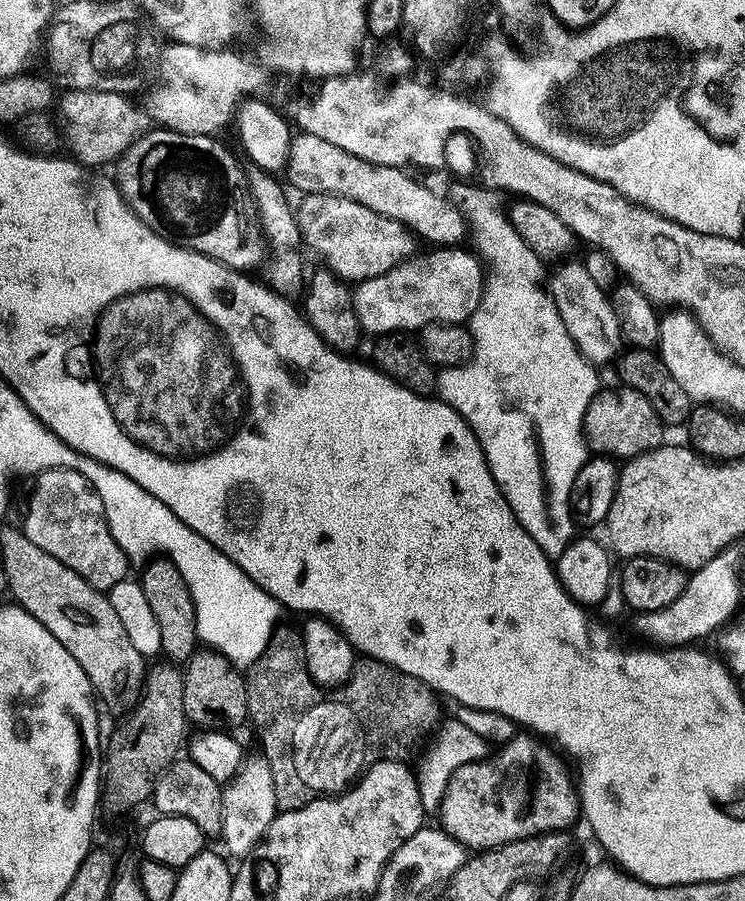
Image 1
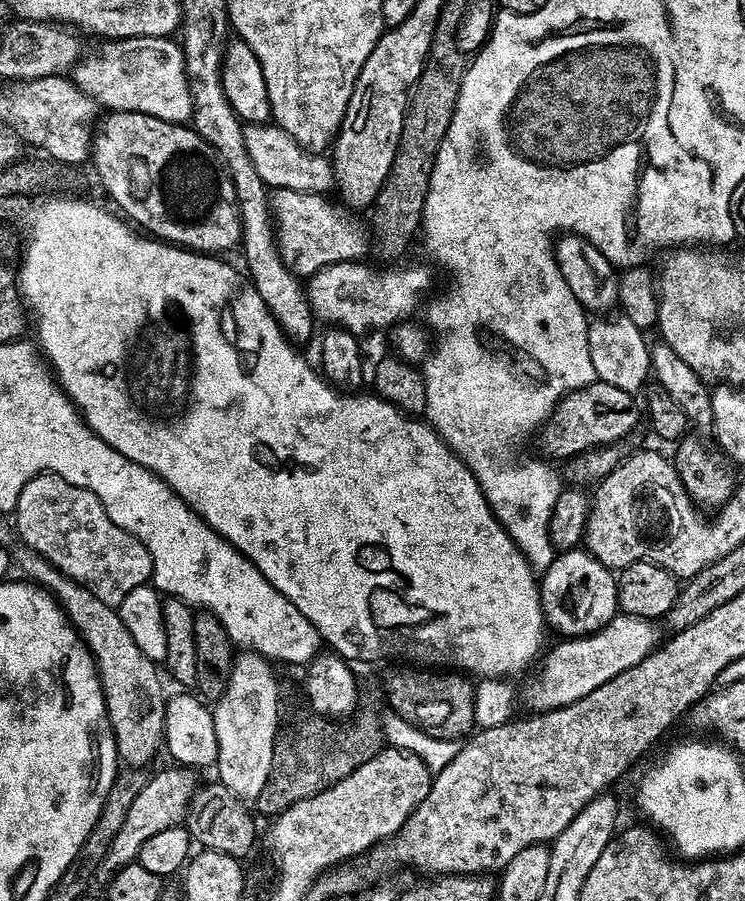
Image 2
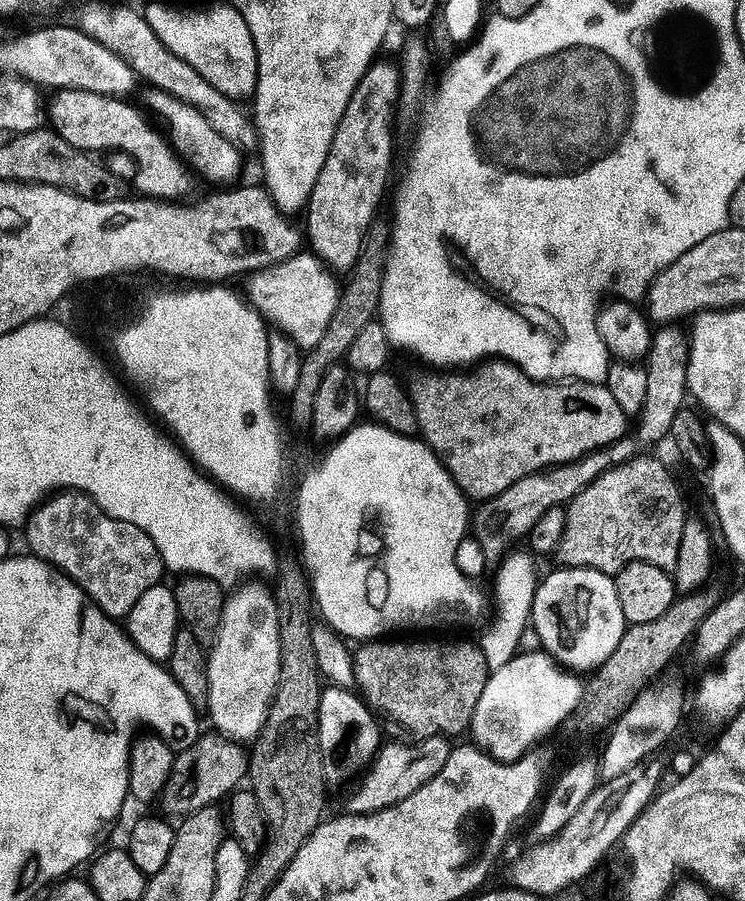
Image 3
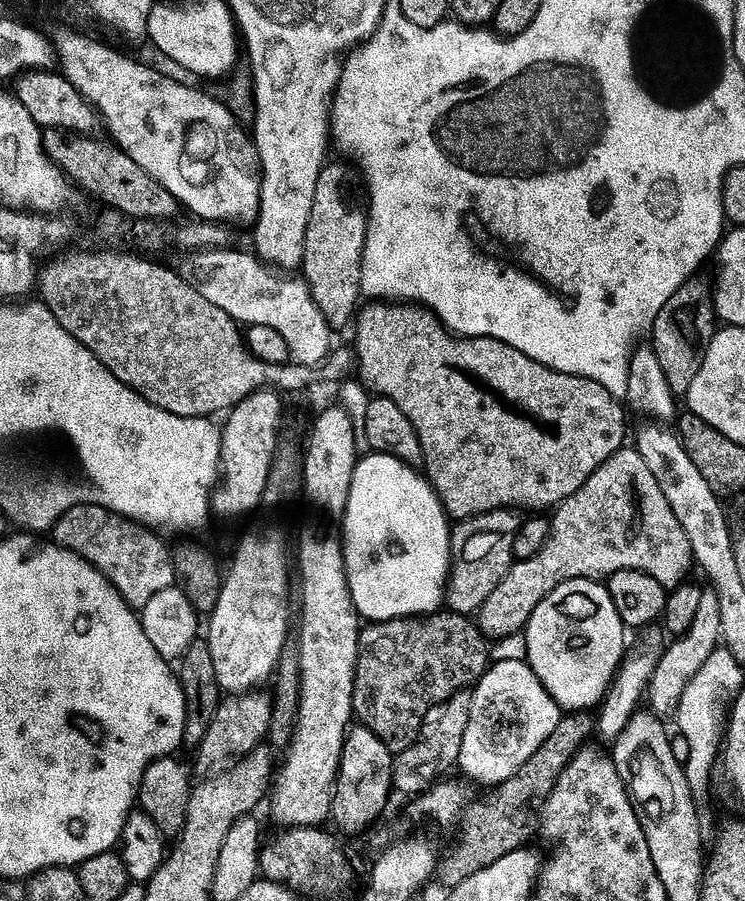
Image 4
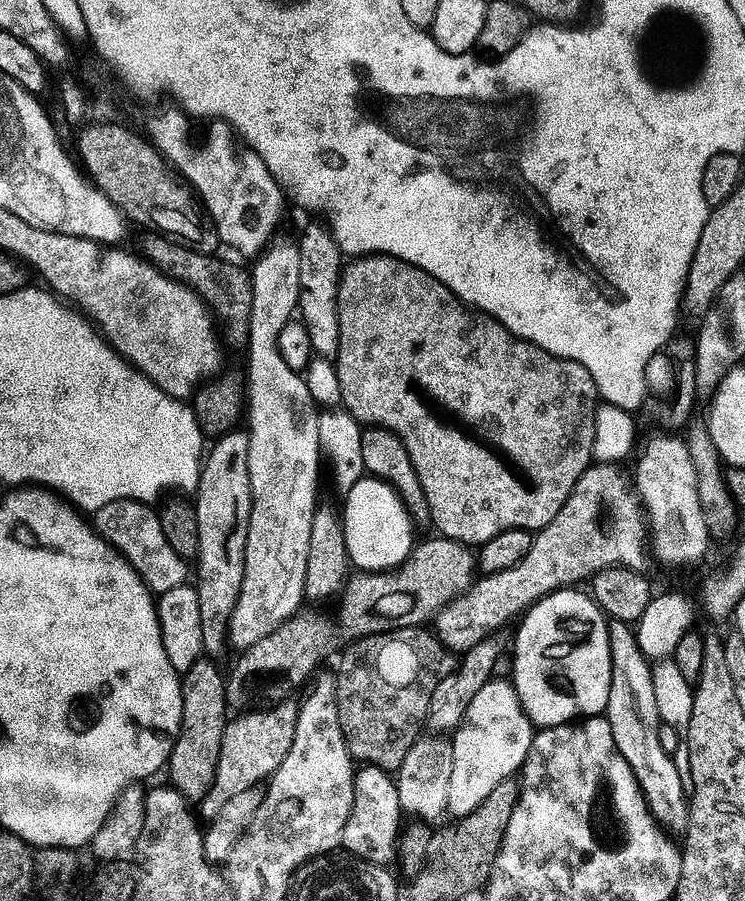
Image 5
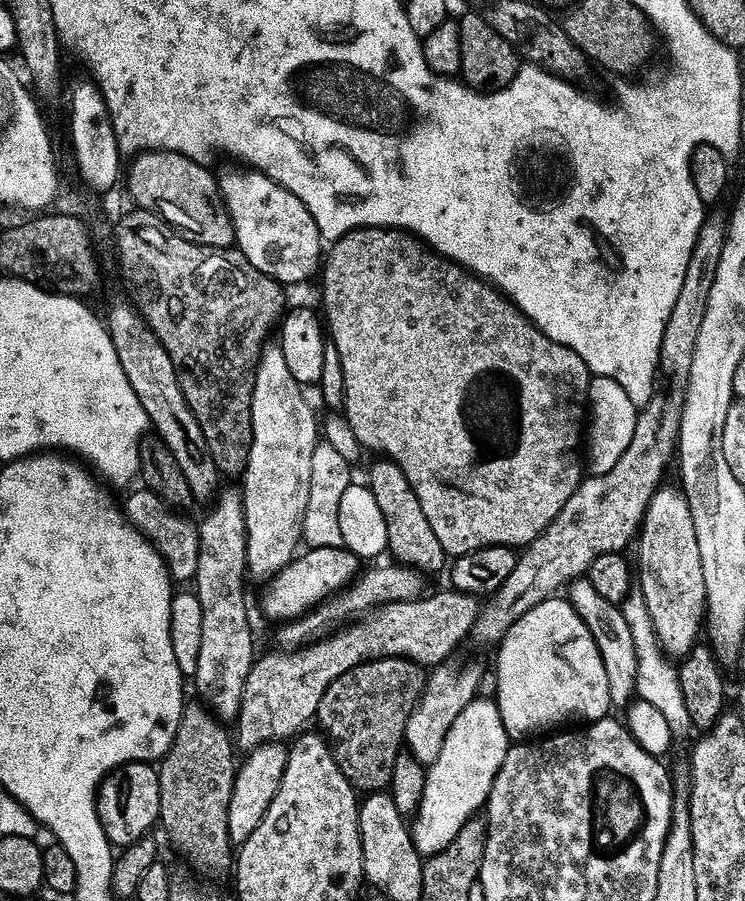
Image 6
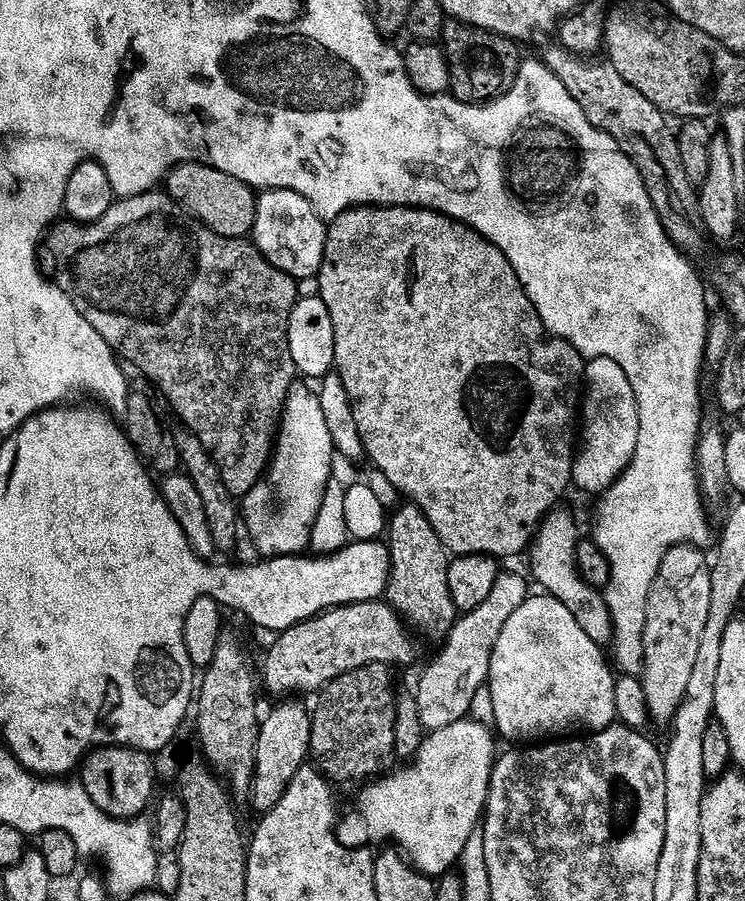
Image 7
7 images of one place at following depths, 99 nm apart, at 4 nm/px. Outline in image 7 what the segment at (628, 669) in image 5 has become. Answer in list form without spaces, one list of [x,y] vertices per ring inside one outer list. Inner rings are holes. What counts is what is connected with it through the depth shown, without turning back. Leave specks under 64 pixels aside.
[[[556,506],[542,519],[535,536],[530,544],[531,579],[543,587],[547,595],[552,595],[561,601],[588,637],[601,646],[609,645],[612,641],[613,622],[610,618],[609,606],[603,593],[592,588],[580,576],[576,568],[576,548],[580,534],[570,511]],[[535,579],[535,580],[534,580]]]

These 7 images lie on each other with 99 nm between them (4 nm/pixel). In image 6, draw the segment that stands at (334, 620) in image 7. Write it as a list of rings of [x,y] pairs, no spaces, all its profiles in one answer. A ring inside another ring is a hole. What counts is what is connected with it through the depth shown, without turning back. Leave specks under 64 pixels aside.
[[[455,590],[436,592],[425,595],[418,600],[407,600],[397,604],[388,604],[385,608],[377,608],[367,616],[325,636],[307,648],[295,650],[276,650],[273,656],[261,655],[250,670],[250,678],[246,678],[246,690],[242,694],[240,714],[234,721],[234,740],[245,753],[251,753],[263,744],[279,744],[299,737],[308,723],[316,720],[316,711],[322,706],[322,698],[326,698],[326,690],[342,678],[342,674],[350,674],[363,664],[372,660],[385,660],[388,656],[399,656],[402,660],[413,660],[421,666],[444,666],[456,652],[456,647],[472,635],[472,628],[478,622],[482,604],[475,596]]]

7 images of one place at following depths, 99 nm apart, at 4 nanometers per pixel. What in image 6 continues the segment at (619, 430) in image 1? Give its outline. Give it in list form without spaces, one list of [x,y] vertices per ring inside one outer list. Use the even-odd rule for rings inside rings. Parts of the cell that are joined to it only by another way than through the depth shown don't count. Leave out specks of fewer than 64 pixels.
[[[359,228],[335,241],[329,248],[332,249],[329,252],[327,249],[326,259],[322,264],[322,316],[326,321],[331,343],[335,344],[342,358],[342,374],[346,378],[342,415],[350,422],[354,438],[358,438],[365,450],[380,452],[376,454],[402,466],[447,557],[458,559],[492,546],[525,548],[533,544],[553,524],[554,518],[562,514],[566,502],[574,498],[582,479],[582,433],[586,428],[588,391],[594,379],[586,362],[582,362],[582,358],[578,358],[574,350],[554,342],[538,331],[499,288],[489,281],[481,280],[464,265],[453,264],[451,260],[436,255],[431,248],[407,232],[395,228]]]

